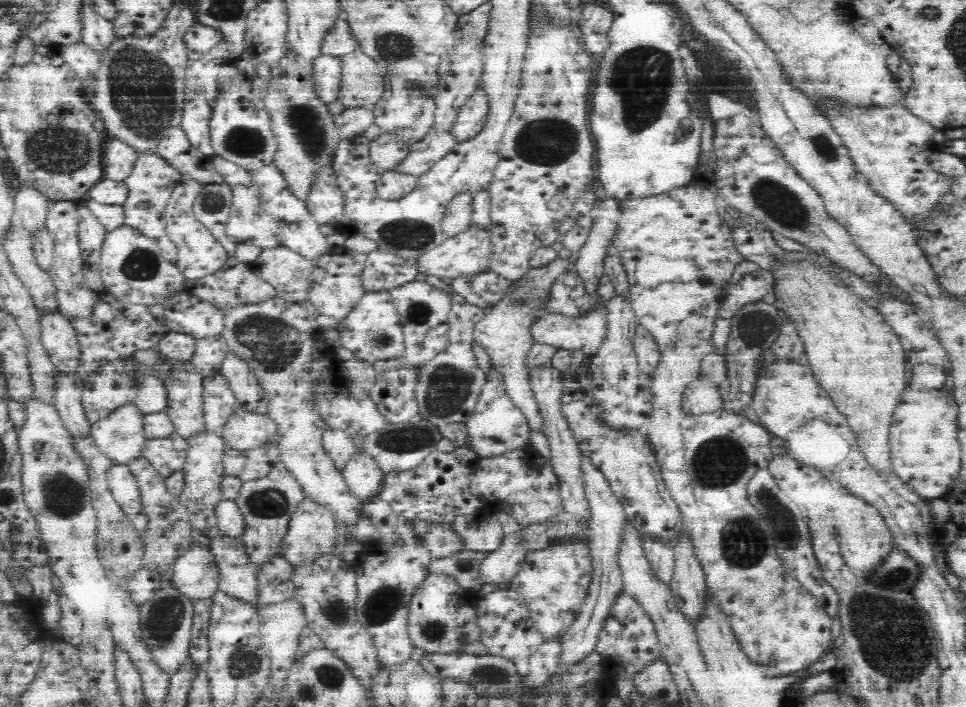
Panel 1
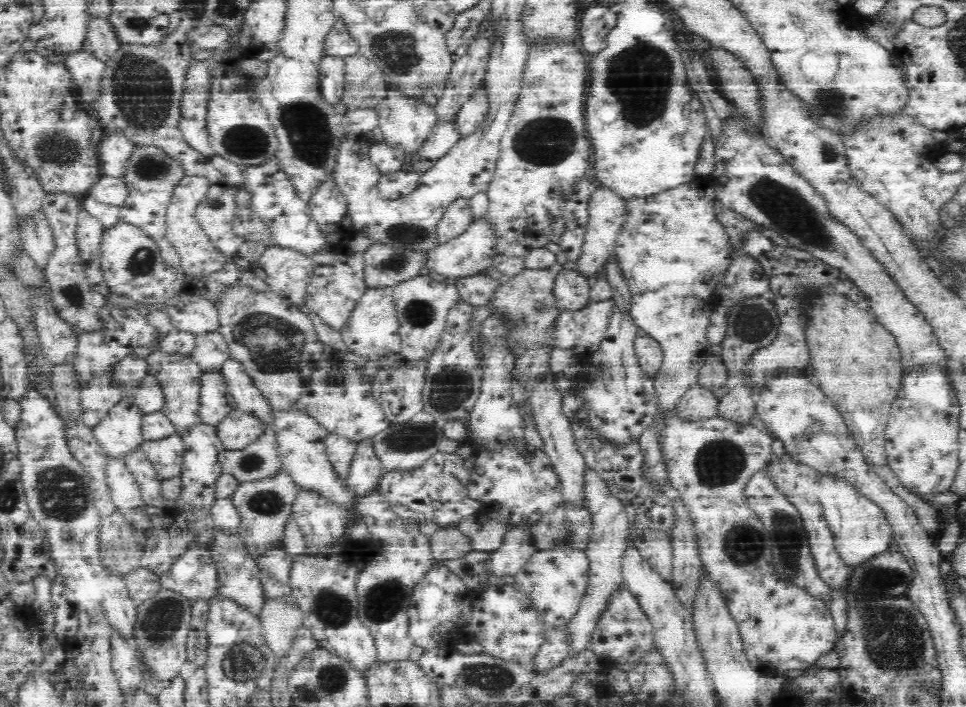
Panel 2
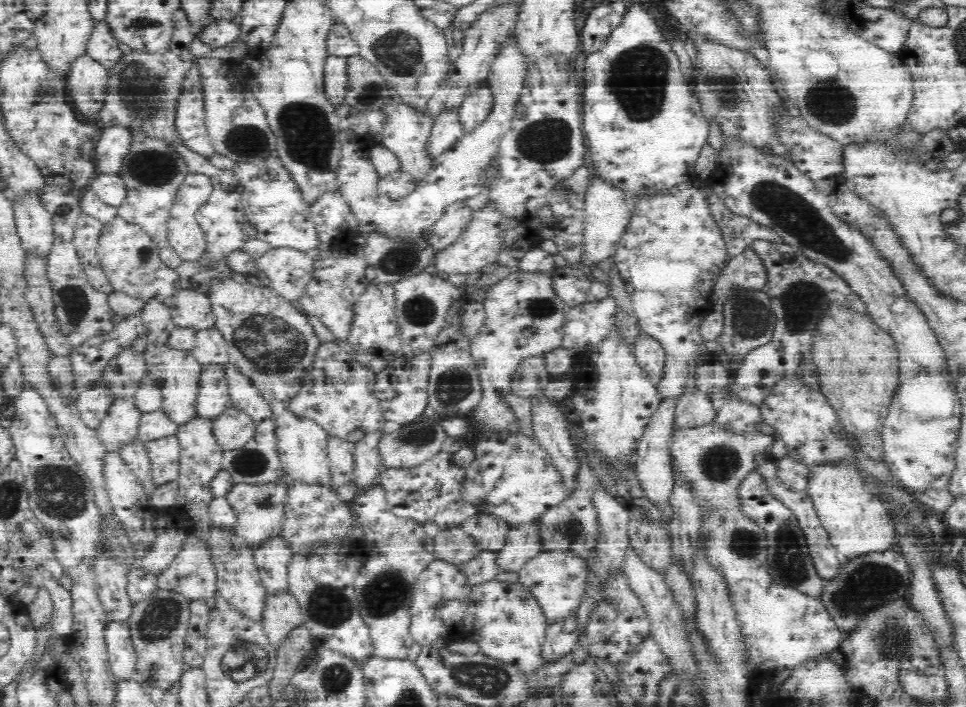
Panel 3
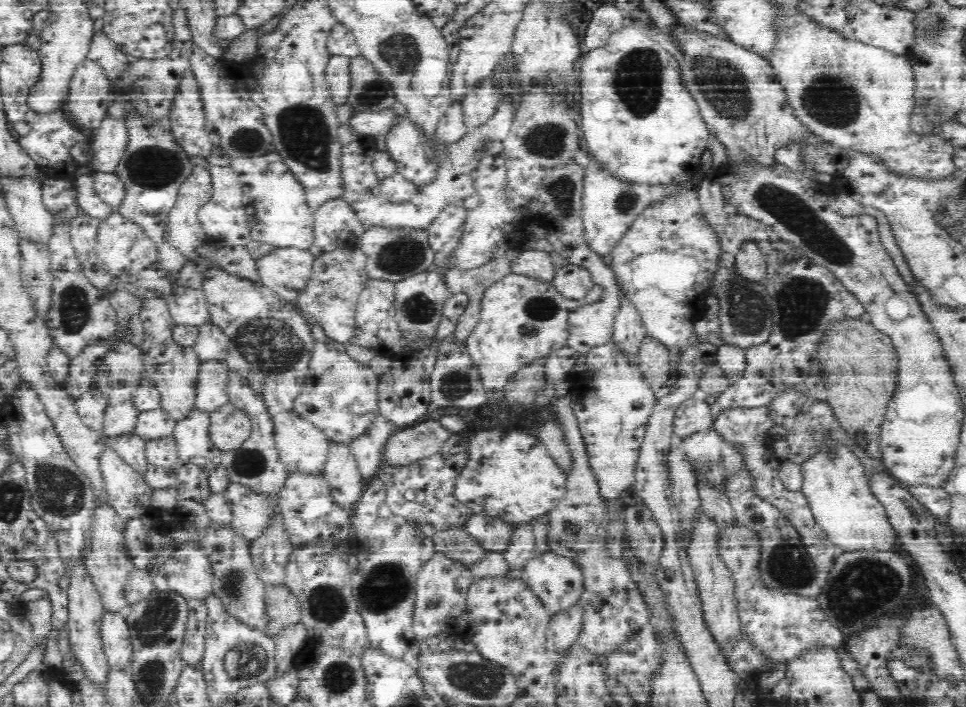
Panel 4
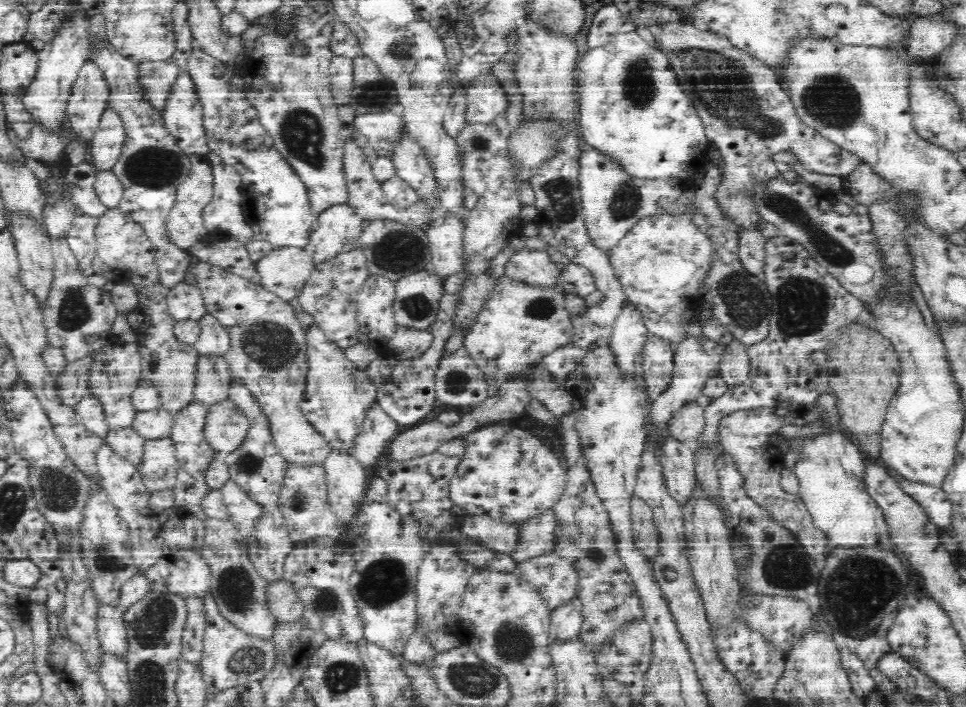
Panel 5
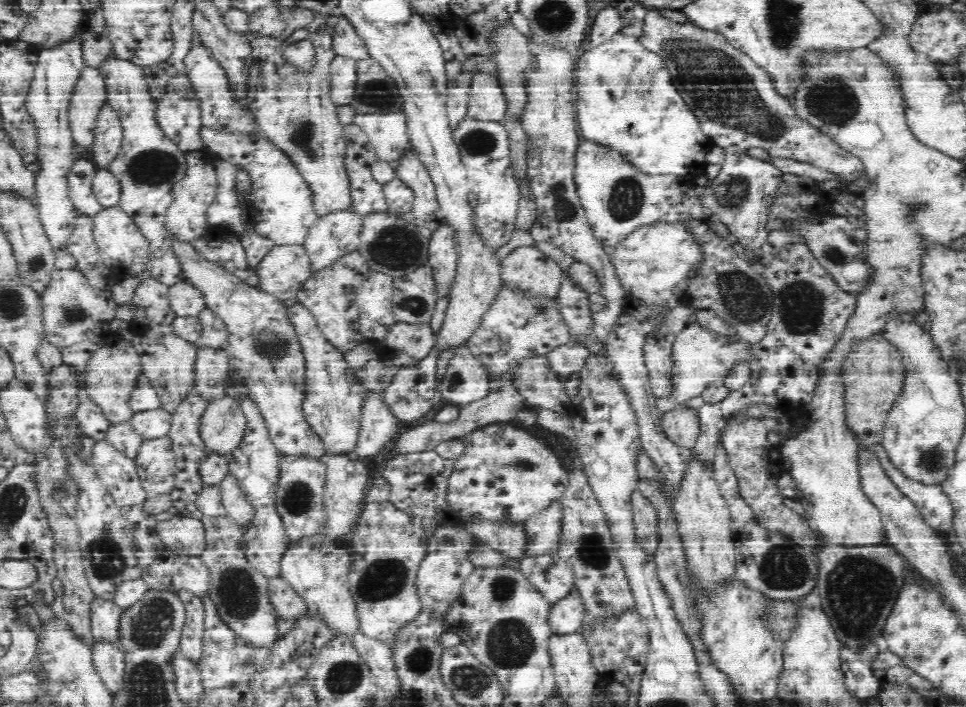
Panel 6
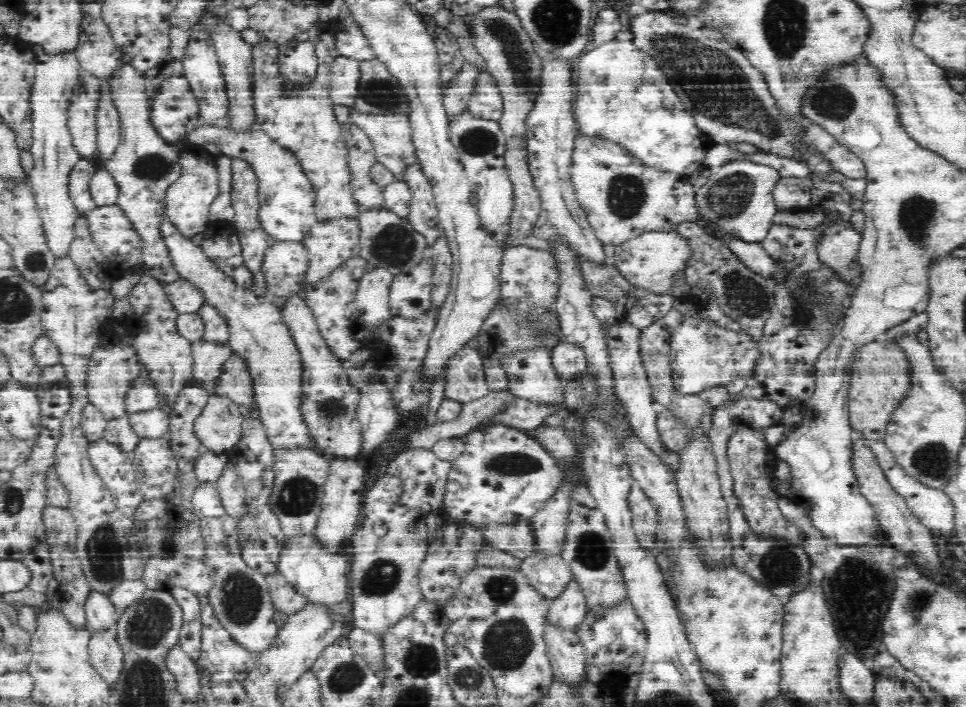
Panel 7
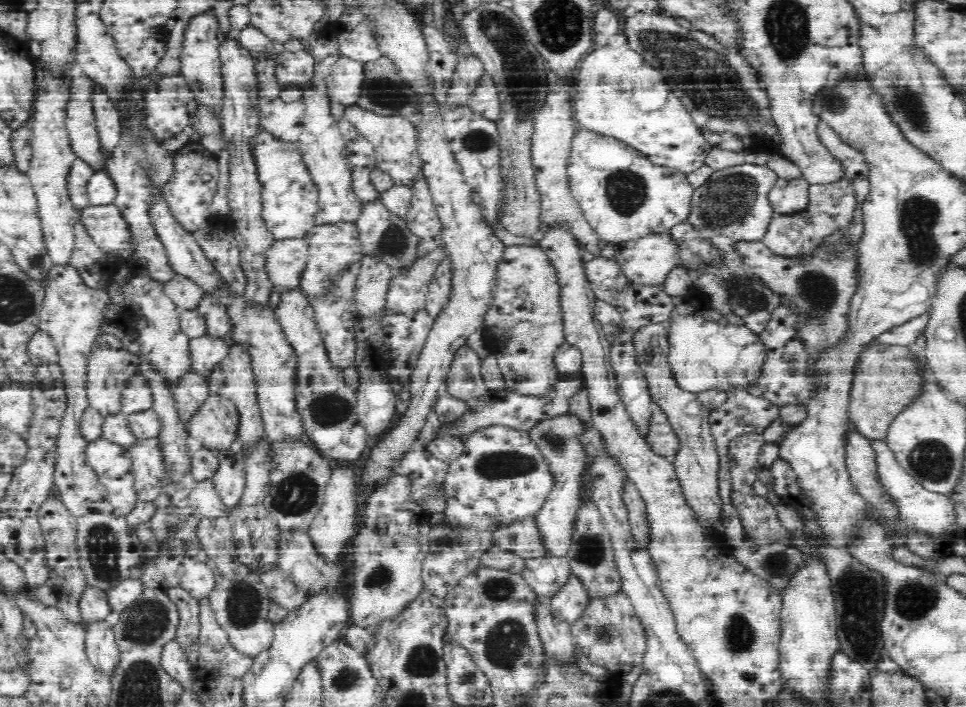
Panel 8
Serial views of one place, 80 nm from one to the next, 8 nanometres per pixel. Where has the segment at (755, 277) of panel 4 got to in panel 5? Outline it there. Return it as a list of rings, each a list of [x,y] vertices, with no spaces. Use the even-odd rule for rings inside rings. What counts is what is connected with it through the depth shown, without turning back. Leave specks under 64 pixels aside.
[[[684,22],[684,24],[660,24],[660,26],[662,26],[660,28],[662,36],[657,41],[662,42],[662,50],[668,54],[671,67],[678,75],[680,86],[682,86],[686,95],[692,98],[700,119],[704,121],[704,130],[707,137],[717,147],[720,156],[724,159],[722,184],[720,184],[718,192],[714,194],[714,199],[718,201],[724,214],[736,219],[736,223],[740,223],[740,264],[752,276],[763,274],[764,266],[766,266],[764,248],[766,238],[763,238],[755,231],[755,224],[761,218],[756,214],[751,204],[749,190],[754,183],[774,178],[780,174],[777,164],[772,160],[772,156],[788,151],[796,157],[798,163],[808,170],[840,177],[847,175],[852,169],[856,169],[861,159],[852,152],[840,148],[832,141],[826,140],[815,130],[806,126],[798,118],[786,87],[782,86],[782,78],[778,78],[776,76],[778,72],[774,72],[774,69],[764,64],[762,60],[754,58],[748,52],[733,46],[728,38],[710,31],[704,32],[704,30],[696,28],[696,26],[688,24],[688,22]]]

